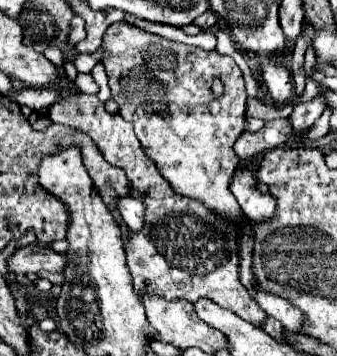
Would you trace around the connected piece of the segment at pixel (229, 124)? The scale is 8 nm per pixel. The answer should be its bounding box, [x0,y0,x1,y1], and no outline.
[101,21,301,333]

